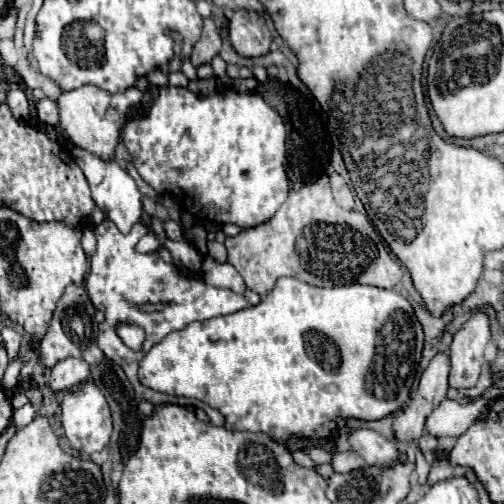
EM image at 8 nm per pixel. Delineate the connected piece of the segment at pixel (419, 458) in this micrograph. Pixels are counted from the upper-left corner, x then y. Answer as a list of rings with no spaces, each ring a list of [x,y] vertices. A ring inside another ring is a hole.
[[[416,450],[416,474],[418,474],[418,484],[426,484],[430,472],[430,464],[424,460],[422,452]]]

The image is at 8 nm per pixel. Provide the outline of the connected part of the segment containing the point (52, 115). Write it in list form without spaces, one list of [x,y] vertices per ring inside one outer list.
[[[44,98],[44,100],[36,102],[36,110],[38,110],[38,118],[40,118],[44,124],[58,126],[58,106],[56,106],[54,100]]]

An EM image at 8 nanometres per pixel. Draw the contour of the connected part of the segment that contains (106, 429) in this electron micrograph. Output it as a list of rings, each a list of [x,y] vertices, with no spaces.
[[[86,382],[76,390],[68,390],[60,406],[62,406],[64,434],[76,452],[94,454],[94,452],[100,452],[108,444],[110,434],[112,434],[112,416],[110,416],[110,408],[104,394],[94,382]]]

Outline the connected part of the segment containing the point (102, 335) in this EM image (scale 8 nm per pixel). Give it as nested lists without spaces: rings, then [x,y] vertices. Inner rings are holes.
[[[104,220],[94,228],[98,248],[90,256],[90,272],[88,272],[84,284],[86,284],[86,290],[88,290],[92,304],[98,310],[102,310],[106,316],[106,322],[100,324],[98,346],[106,354],[106,358],[110,358],[118,366],[122,366],[122,370],[126,372],[128,380],[134,386],[138,400],[148,400],[152,404],[172,402],[172,404],[180,404],[180,406],[202,408],[210,416],[212,424],[222,426],[224,416],[216,408],[212,408],[212,406],[208,406],[196,398],[176,398],[176,396],[168,396],[162,392],[154,392],[154,390],[150,390],[138,382],[136,370],[138,370],[138,362],[148,354],[148,350],[154,344],[158,344],[164,336],[168,336],[170,332],[182,330],[190,322],[196,322],[196,320],[210,320],[216,316],[226,316],[226,314],[250,308],[250,304],[242,294],[236,294],[236,292],[226,290],[226,288],[210,286],[202,278],[192,276],[192,274],[190,276],[180,274],[180,270],[174,264],[164,262],[158,256],[158,252],[150,252],[150,254],[136,252],[136,244],[148,232],[148,226],[138,224],[136,228],[138,230],[130,232],[130,234],[120,234],[120,230],[116,228],[116,224],[112,220]],[[118,322],[134,322],[146,330],[146,340],[144,340],[144,346],[140,352],[130,350],[116,336],[114,324],[118,324]]]

